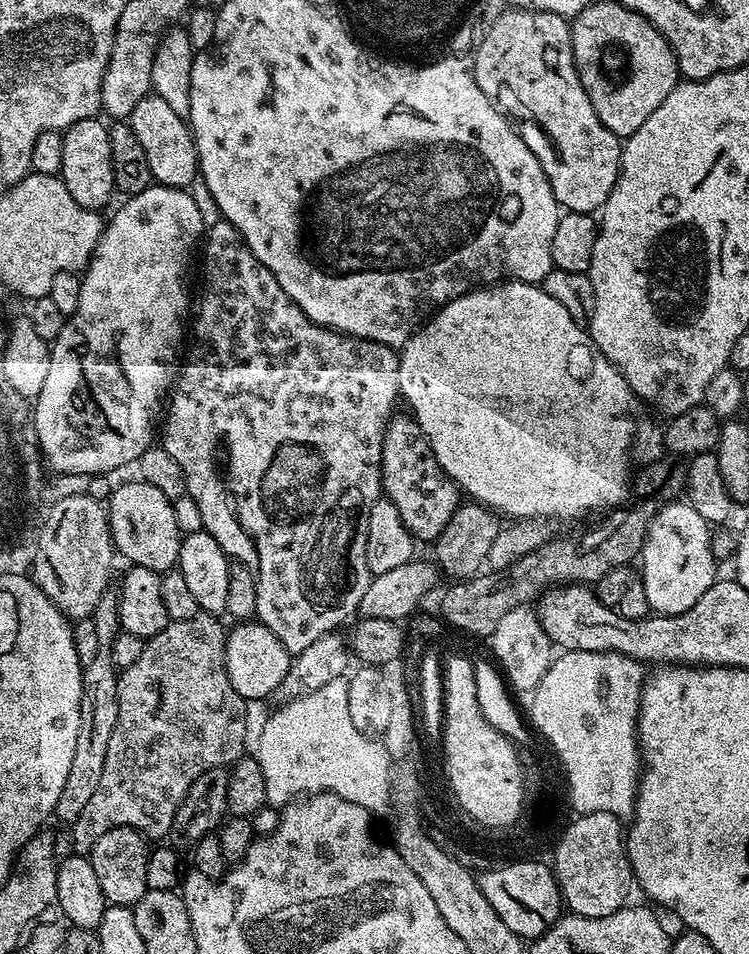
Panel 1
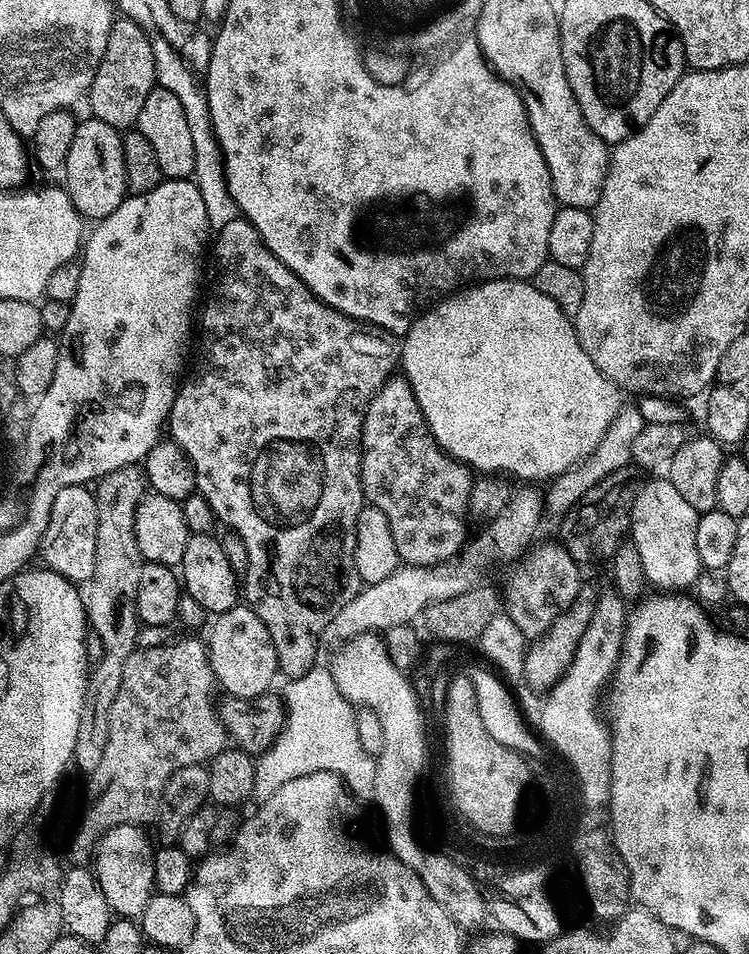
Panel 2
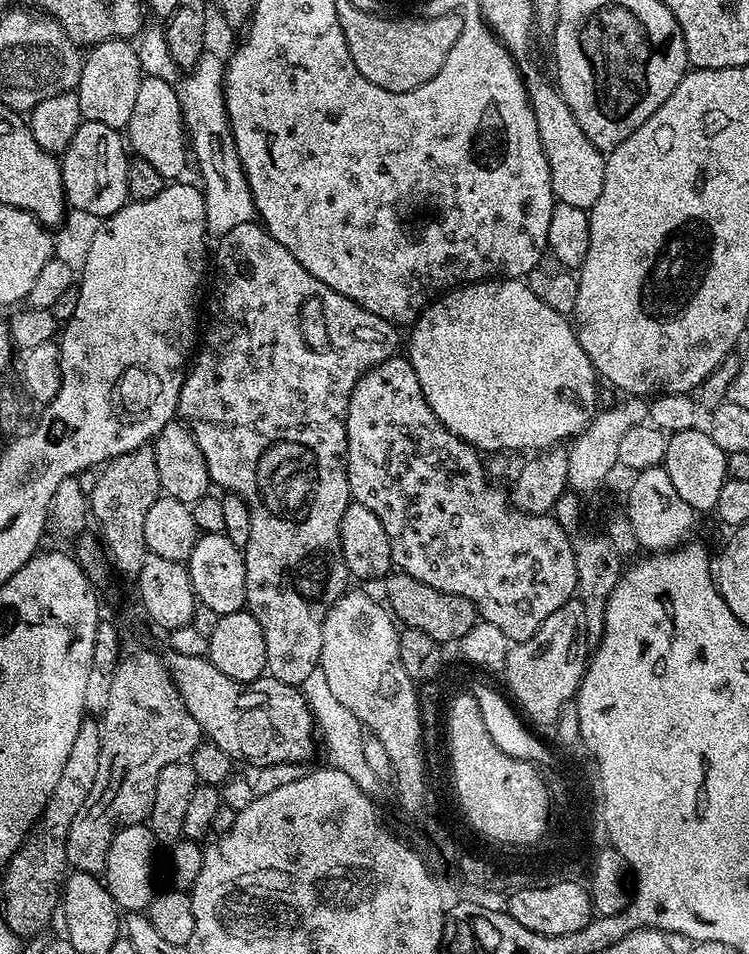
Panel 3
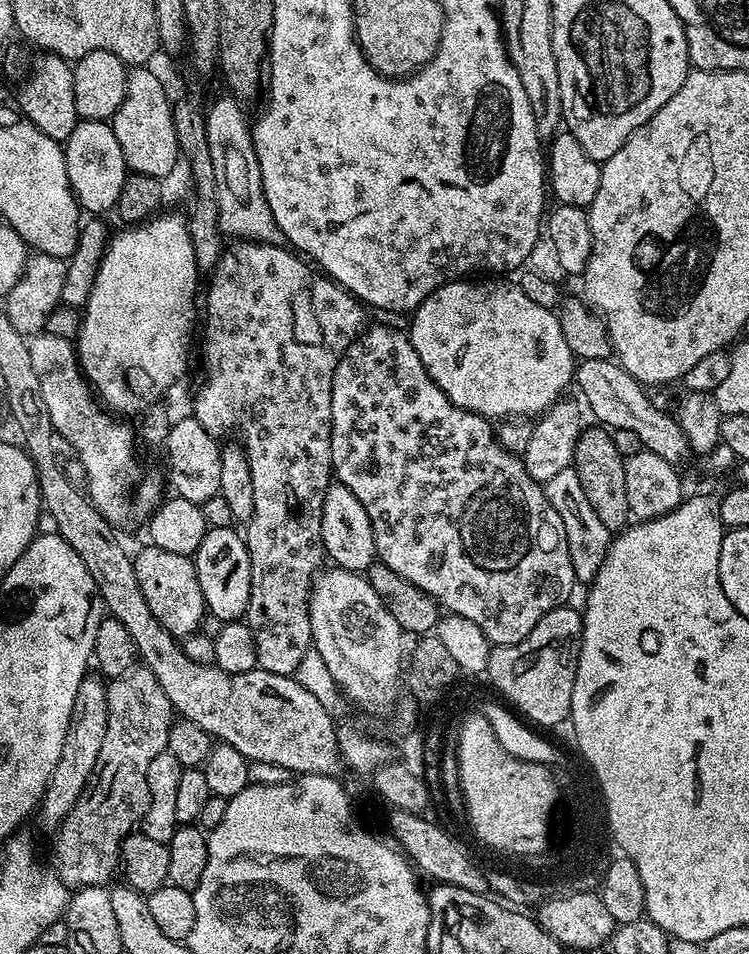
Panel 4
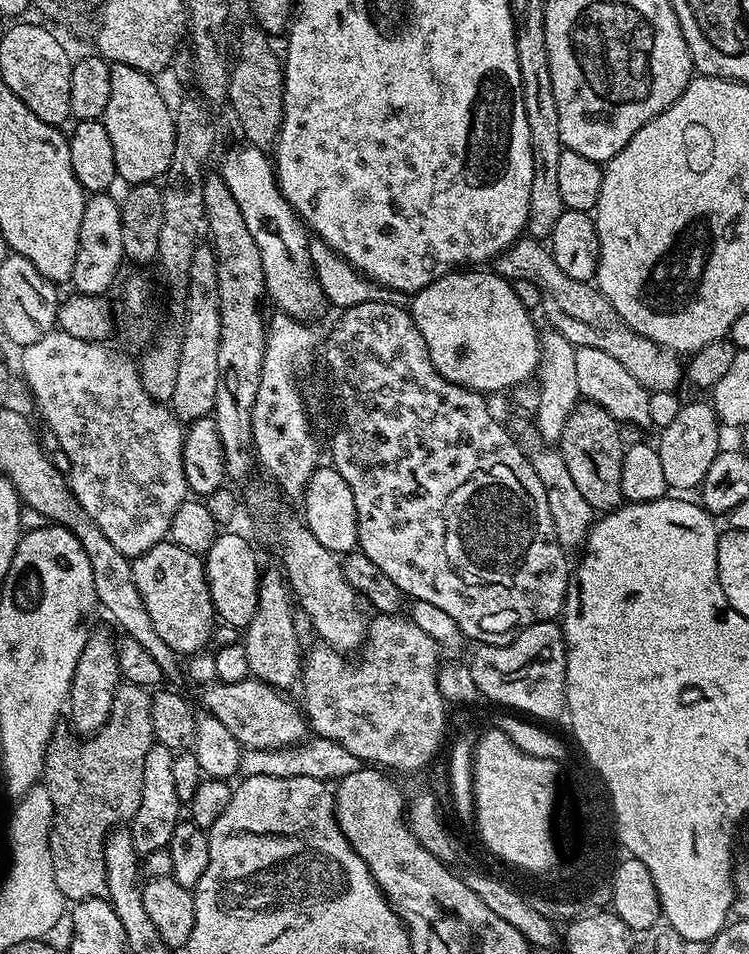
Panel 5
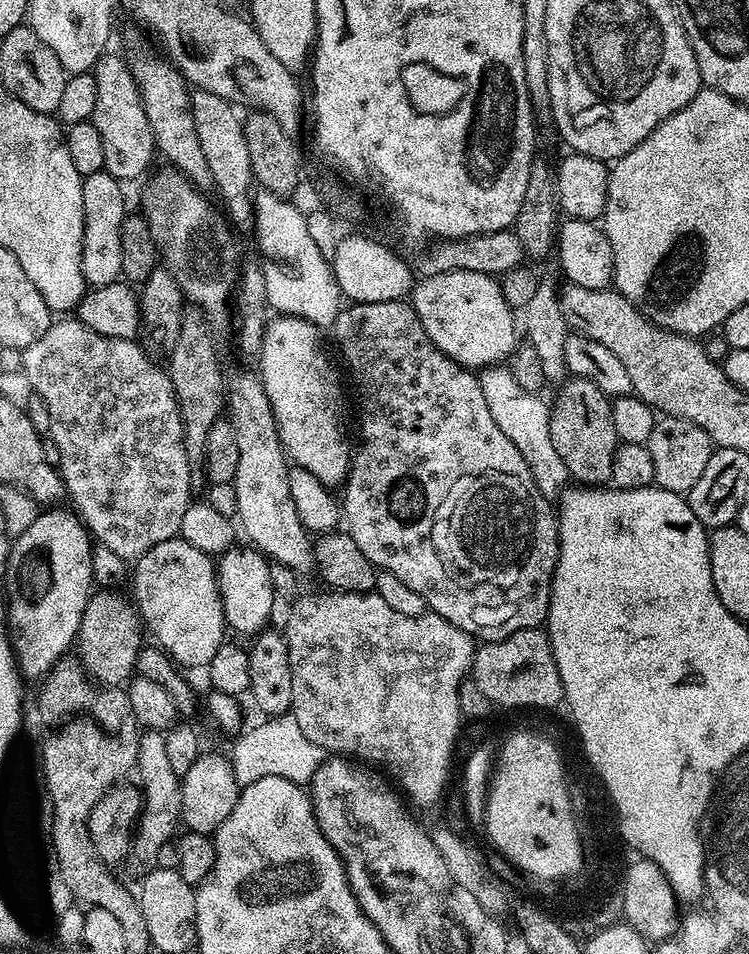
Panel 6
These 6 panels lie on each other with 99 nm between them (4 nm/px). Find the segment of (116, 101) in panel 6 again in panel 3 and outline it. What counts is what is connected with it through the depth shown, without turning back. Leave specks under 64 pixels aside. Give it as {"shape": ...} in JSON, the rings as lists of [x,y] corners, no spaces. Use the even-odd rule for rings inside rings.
{"shape":[[[144,76],[141,79],[138,86],[138,99],[134,102],[134,110],[130,114],[130,122],[126,129],[126,144],[139,159],[150,162],[150,166],[154,166],[154,170],[158,170],[158,174],[162,174],[165,181],[172,182],[183,177],[180,175],[184,172],[184,163],[187,160],[189,163],[190,148],[186,143],[184,115],[180,112],[180,93],[176,91],[173,84],[153,76]]]}

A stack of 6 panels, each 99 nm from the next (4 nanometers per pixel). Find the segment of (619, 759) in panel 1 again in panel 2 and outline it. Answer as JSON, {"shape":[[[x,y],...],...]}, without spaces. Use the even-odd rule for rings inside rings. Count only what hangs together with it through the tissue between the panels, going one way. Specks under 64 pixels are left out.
{"shape":[[[608,586],[605,587],[605,592],[601,591],[596,597],[596,609],[594,614],[590,618],[590,626],[586,626],[586,634],[582,634],[582,642],[578,642],[578,650],[574,654],[574,662],[570,662],[570,666],[562,674],[560,681],[554,685],[554,687],[547,689],[546,695],[549,697],[548,707],[545,708],[544,712],[544,727],[545,731],[548,732],[548,735],[551,740],[555,740],[556,743],[560,745],[560,748],[564,749],[564,752],[567,752],[570,757],[572,757],[572,762],[576,764],[580,772],[581,780],[584,780],[584,792],[588,798],[588,801],[591,801],[592,804],[596,804],[597,801],[604,800],[605,793],[608,792],[608,743],[612,740],[611,731],[606,723],[605,717],[600,716],[596,711],[601,711],[602,708],[602,697],[605,695],[606,689],[609,687],[612,675],[616,672],[616,663],[619,662],[622,655],[622,649],[624,647],[624,626],[626,623],[626,602],[623,598],[616,593],[615,588]]]}

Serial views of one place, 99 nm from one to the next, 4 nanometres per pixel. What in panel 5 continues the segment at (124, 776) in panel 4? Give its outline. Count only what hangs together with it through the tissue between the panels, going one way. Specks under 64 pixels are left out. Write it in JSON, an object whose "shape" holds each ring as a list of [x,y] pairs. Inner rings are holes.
{"shape":[[[121,683],[114,694],[110,718],[91,738],[77,738],[71,731],[60,730],[48,743],[44,759],[43,783],[53,799],[53,828],[49,834],[54,880],[68,902],[107,897],[104,843],[108,833],[127,825],[142,802],[142,766],[154,743],[152,735],[152,698],[147,687]]]}

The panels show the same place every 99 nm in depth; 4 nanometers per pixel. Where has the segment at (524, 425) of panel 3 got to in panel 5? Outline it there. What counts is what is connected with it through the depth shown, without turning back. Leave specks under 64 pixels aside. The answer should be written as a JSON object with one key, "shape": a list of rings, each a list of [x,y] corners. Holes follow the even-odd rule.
{"shape":[[[480,271],[447,272],[411,297],[410,311],[442,378],[481,394],[507,393],[537,375],[540,332],[515,287],[495,271]]]}

